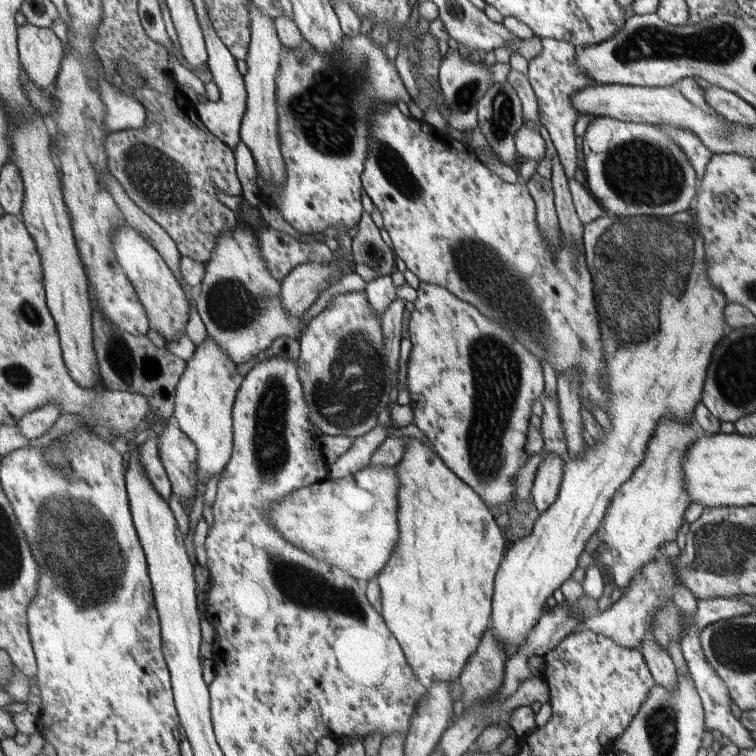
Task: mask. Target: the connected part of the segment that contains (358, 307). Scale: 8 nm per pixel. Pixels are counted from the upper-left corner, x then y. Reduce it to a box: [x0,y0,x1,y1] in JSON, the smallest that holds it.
[299,291,392,438]

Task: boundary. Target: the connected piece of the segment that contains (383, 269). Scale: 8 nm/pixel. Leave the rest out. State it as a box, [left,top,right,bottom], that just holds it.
[352,211,395,282]

